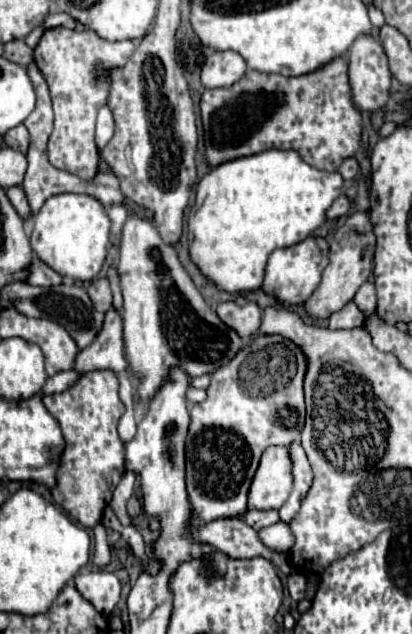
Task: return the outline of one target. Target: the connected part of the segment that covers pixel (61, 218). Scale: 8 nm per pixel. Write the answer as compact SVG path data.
M61 193L49 197L39 213L35 215L35 229L31 233L31 249L35 255L47 263L53 271L75 281L91 281L101 271L107 245L109 245L111 221L103 205L89 197L77 193Z

